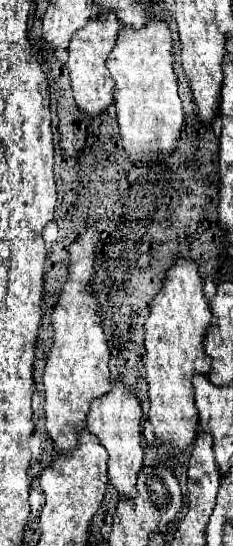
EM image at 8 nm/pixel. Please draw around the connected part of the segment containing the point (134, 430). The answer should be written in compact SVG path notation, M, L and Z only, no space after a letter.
M111 380L111 390L101 398L93 400L87 414L87 428L97 436L99 444L109 452L109 480L123 496L133 498L137 474L143 466L143 446L141 446L141 404L139 398L125 382Z

